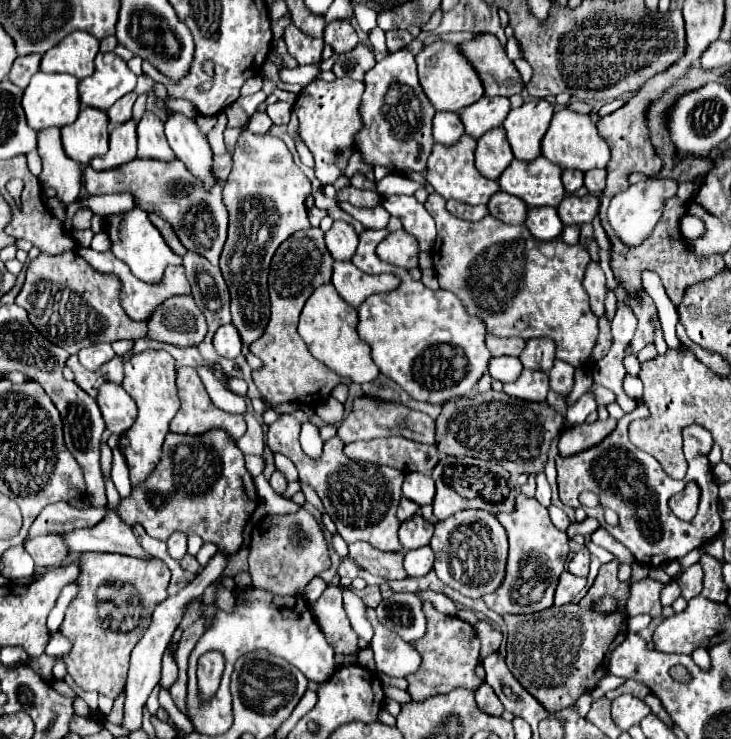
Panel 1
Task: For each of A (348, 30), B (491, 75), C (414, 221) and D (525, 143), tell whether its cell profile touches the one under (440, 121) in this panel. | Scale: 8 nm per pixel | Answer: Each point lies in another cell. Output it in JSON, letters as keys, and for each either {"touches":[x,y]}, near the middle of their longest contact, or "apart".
{"A":"apart","B":"apart","C":"apart","D":"apart"}

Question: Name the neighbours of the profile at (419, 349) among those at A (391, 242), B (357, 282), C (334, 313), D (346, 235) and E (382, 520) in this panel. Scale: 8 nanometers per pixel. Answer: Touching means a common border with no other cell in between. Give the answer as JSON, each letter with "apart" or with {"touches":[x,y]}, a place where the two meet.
{"A":{"touches":[386,261]},"B":{"touches":[376,274]},"C":{"touches":[365,343]},"D":{"touches":[355,248]},"E":"apart"}

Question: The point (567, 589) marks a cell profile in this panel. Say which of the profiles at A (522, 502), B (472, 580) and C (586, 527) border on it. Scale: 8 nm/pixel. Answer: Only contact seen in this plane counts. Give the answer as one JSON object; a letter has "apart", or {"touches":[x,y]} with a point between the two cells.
{"A":{"touches":[557,585]},"B":"apart","C":"apart"}

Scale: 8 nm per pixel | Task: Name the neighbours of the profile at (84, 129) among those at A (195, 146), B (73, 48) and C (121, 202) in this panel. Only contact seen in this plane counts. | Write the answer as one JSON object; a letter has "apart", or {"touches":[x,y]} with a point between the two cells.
{"A":"apart","B":"apart","C":"apart"}

